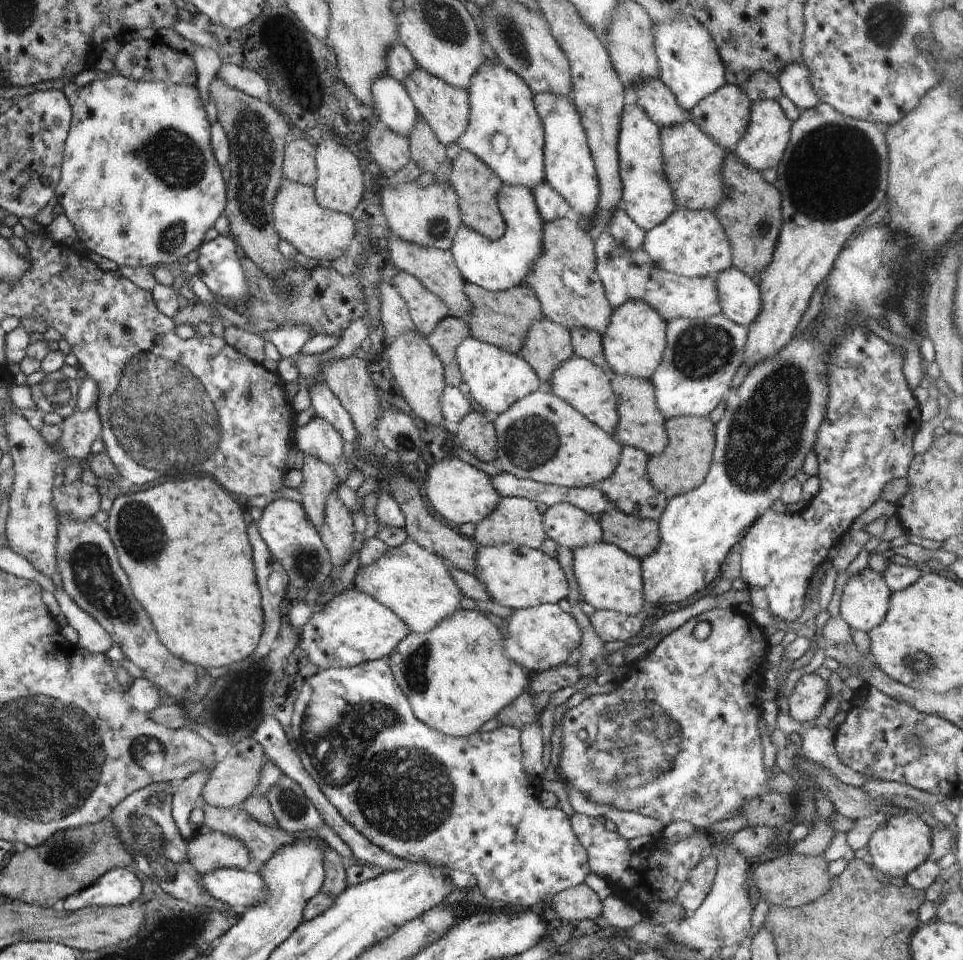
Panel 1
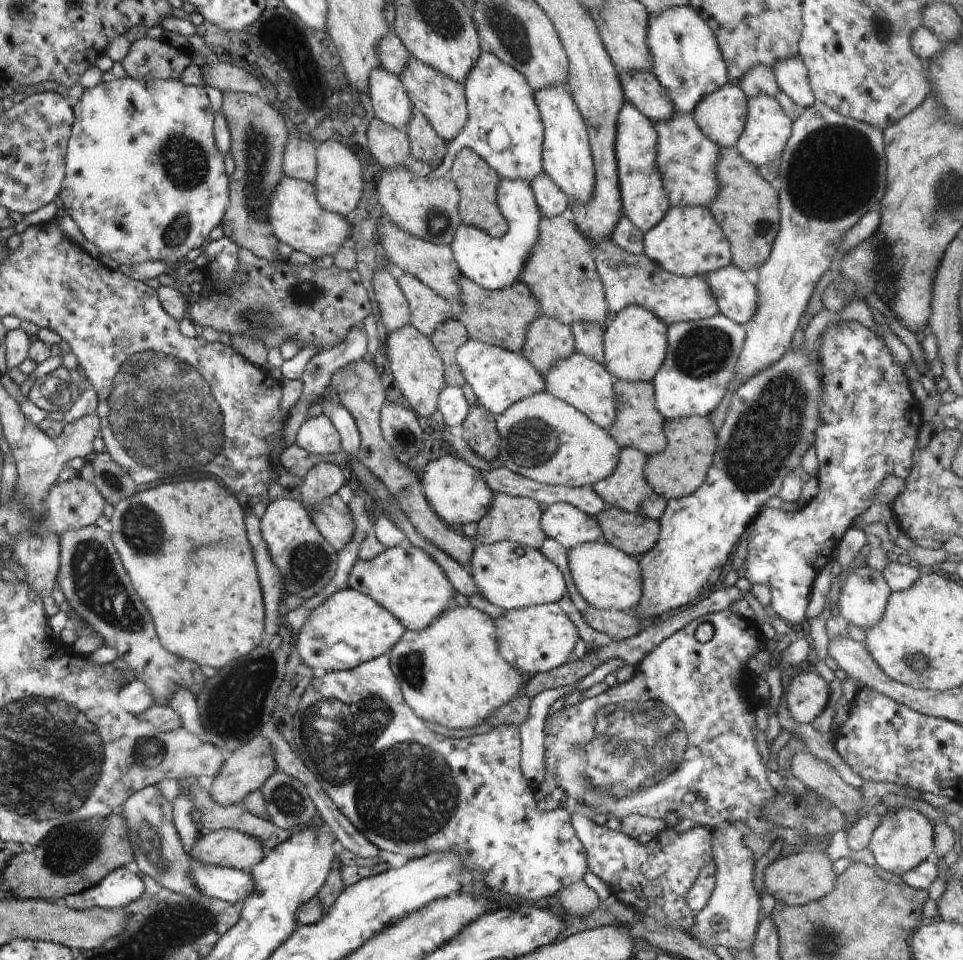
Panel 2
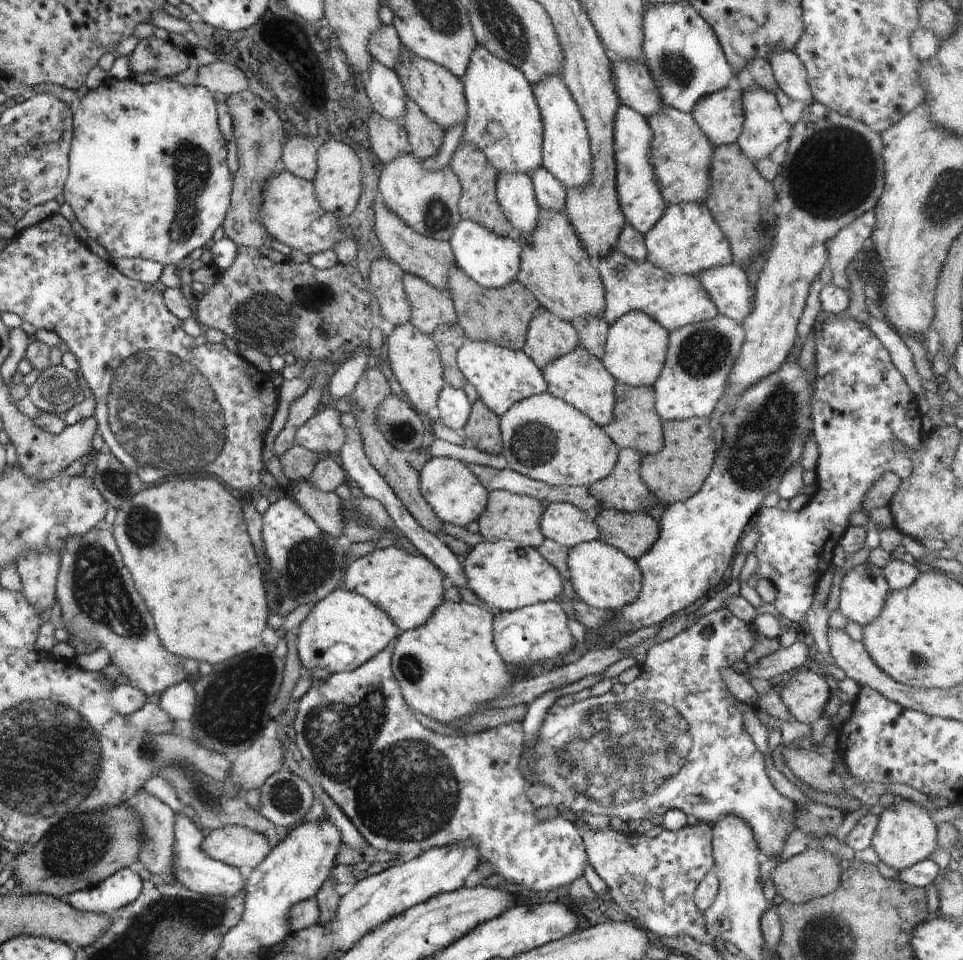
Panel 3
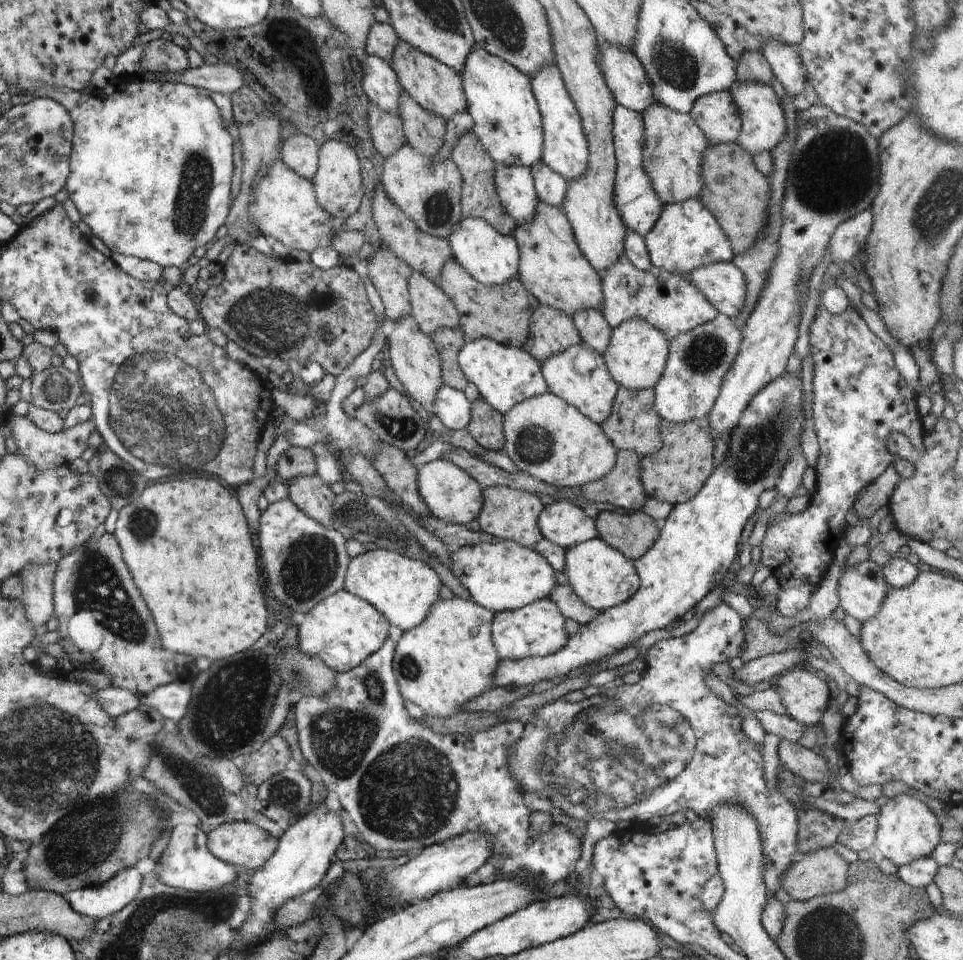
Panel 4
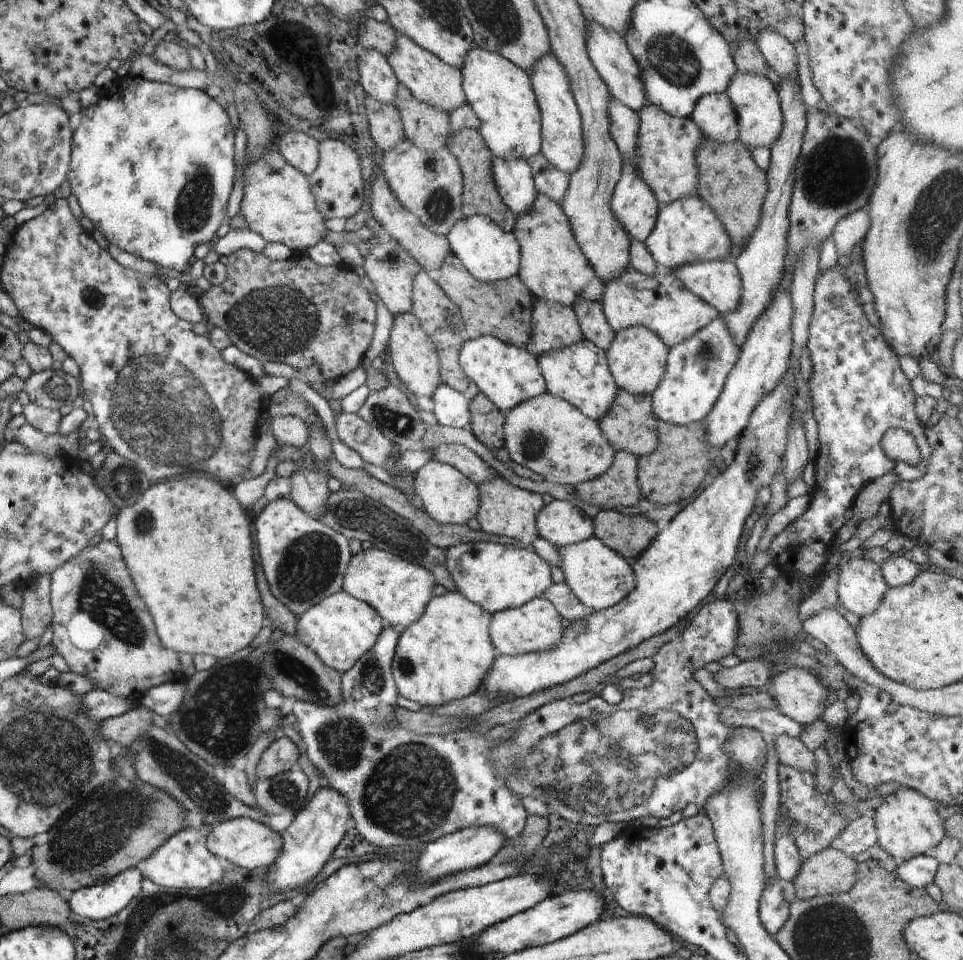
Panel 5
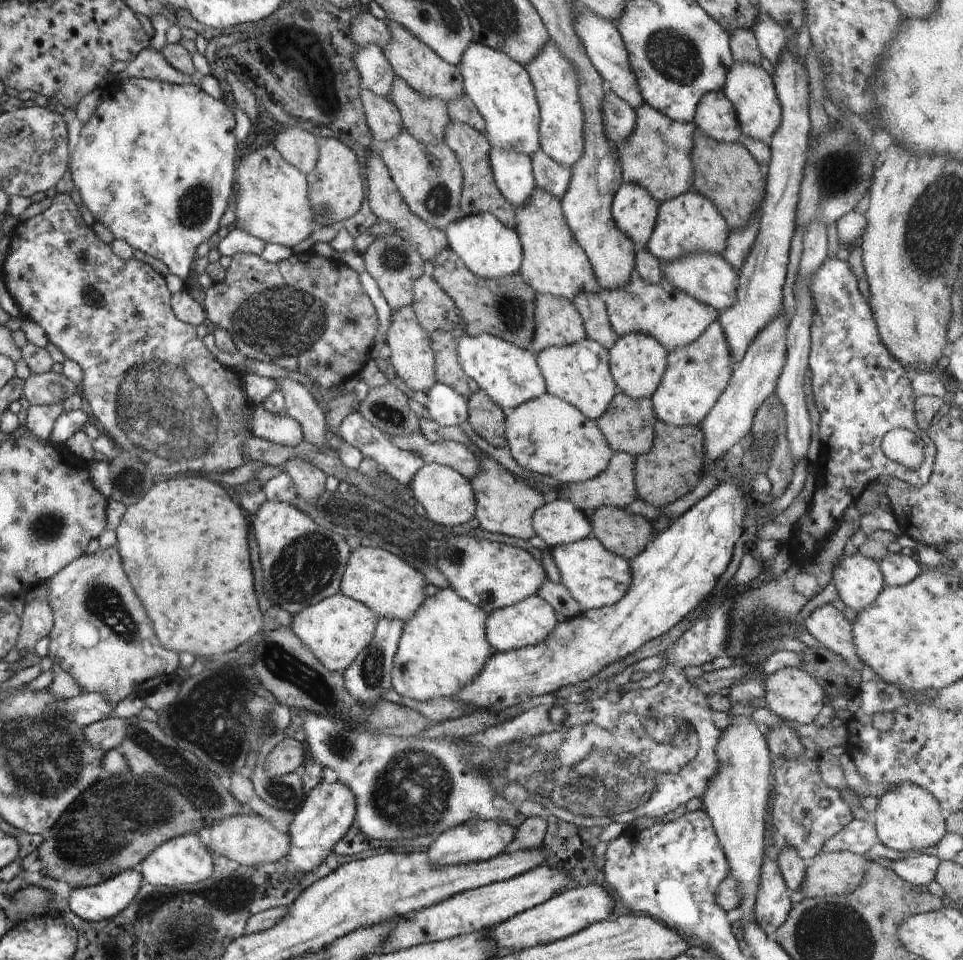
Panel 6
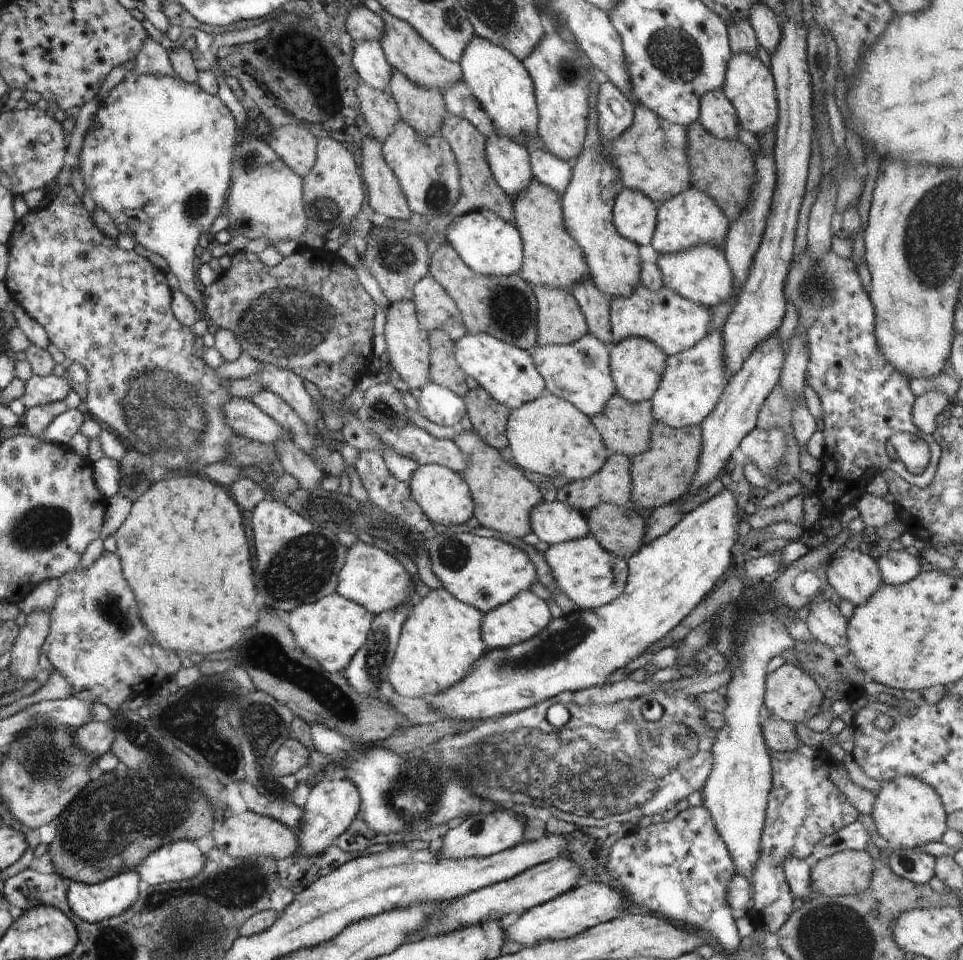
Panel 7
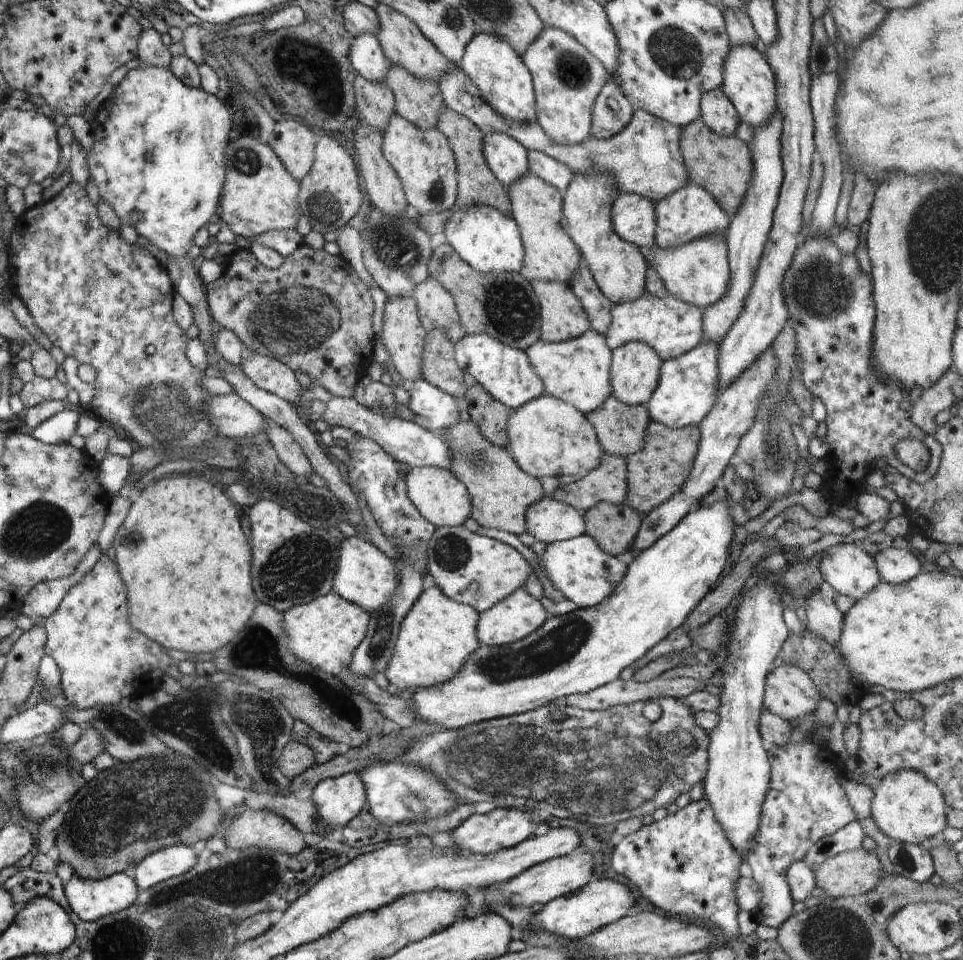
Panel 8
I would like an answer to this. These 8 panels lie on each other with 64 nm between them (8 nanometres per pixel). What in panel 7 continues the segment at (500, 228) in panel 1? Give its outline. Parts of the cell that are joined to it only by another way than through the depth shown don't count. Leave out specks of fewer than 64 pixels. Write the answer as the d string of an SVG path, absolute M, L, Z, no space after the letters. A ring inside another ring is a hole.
M450 112L444 114L442 126L440 126L441 136L450 144L450 148L456 157L460 171L460 196L454 204L452 214L455 216L467 215L474 210L490 210L496 216L500 216L506 222L514 222L513 198L508 196L496 182L490 165L486 158L486 142L488 140L482 133L478 132L470 121L454 116Z

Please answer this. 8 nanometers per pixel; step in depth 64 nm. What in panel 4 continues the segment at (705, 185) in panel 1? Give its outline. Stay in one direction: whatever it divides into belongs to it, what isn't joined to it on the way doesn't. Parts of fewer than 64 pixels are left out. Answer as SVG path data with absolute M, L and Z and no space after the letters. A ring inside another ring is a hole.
M653 102L646 112L644 121L644 172L648 174L654 192L665 206L700 197L702 190L702 156L708 148L709 140L692 120L691 115L674 112L670 108Z

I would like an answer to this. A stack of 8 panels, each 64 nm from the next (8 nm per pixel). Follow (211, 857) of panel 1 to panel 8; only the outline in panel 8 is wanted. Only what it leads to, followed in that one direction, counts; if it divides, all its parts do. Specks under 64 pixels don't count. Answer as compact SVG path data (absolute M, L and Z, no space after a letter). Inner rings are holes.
M244 809L240 816L224 832L224 842L228 848L244 850L248 846L280 850L286 854L296 854L306 848L302 832L290 820L274 810Z

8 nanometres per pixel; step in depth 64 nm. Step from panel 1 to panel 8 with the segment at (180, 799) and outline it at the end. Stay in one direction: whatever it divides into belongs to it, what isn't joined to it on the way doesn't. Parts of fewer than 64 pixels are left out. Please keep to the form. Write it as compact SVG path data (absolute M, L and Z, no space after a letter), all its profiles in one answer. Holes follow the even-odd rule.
M184 844L161 848L138 864L138 868L134 868L132 875L138 880L142 890L150 888L152 884L164 882L172 876L174 878L182 876L184 872L192 870L192 866L196 866L197 850L195 846L184 846Z

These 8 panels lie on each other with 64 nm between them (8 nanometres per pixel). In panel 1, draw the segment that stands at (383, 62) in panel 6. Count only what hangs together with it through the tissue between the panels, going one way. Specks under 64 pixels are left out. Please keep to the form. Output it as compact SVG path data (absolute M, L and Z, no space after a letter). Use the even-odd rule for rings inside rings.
M384 74L372 84L373 109L383 126L408 137L418 120L418 111L401 81Z

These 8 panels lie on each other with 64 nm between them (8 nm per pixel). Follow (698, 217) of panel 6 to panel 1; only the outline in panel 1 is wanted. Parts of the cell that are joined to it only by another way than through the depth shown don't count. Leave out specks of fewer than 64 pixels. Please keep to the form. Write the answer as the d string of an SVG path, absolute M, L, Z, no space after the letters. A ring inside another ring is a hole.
M674 208L664 222L645 232L643 249L658 268L688 278L713 276L733 266L729 236L708 209Z

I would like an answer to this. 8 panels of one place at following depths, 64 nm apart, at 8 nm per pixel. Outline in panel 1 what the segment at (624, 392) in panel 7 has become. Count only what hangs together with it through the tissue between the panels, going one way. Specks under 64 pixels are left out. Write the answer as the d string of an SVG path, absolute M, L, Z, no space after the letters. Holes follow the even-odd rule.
M628 300L613 309L608 326L602 344L612 373L651 380L666 348L667 321L650 304L642 300Z

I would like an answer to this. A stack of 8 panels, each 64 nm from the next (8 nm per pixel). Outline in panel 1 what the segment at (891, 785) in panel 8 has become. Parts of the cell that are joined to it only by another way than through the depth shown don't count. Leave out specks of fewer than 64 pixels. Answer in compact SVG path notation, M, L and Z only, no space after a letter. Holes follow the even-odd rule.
M905 811L890 816L880 828L874 831L869 840L869 853L872 856L872 866L875 866L882 874L889 878L910 874L916 870L920 864L926 862L931 856L932 850L932 829L918 813Z

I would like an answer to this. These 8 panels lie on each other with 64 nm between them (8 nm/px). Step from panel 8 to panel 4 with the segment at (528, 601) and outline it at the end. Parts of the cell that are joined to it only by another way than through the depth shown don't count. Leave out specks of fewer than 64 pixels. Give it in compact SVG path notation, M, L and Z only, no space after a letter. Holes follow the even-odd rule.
M538 599L514 611L497 612L491 624L492 640L503 660L520 660L530 656L548 656L562 650L568 643L566 618L552 600Z

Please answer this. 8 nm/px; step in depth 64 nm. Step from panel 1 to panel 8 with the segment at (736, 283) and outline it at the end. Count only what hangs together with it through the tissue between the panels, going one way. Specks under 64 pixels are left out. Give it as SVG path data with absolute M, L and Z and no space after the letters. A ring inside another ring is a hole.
M725 234L704 236L674 248L652 246L650 251L652 261L648 263L649 266L656 269L656 274L662 279L666 291L674 298L704 310L717 303L728 292L730 267Z

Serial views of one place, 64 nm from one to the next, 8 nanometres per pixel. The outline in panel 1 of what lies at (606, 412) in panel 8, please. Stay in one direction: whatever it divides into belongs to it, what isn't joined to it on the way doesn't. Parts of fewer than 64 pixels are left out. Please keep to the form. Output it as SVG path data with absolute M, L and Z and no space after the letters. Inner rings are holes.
M612 374L610 379L611 388L616 395L619 418L614 437L622 445L639 448L649 456L662 454L668 444L668 435L665 429L665 418L656 406L652 381L621 374Z

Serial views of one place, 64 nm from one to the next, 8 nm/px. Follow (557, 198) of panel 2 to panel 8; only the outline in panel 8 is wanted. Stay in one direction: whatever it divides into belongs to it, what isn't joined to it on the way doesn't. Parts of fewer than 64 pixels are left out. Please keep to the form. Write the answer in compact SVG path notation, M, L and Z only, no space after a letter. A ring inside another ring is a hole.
M528 151L527 155L530 173L534 173L538 178L548 182L561 192L567 189L573 176L564 164L546 156L543 152Z

